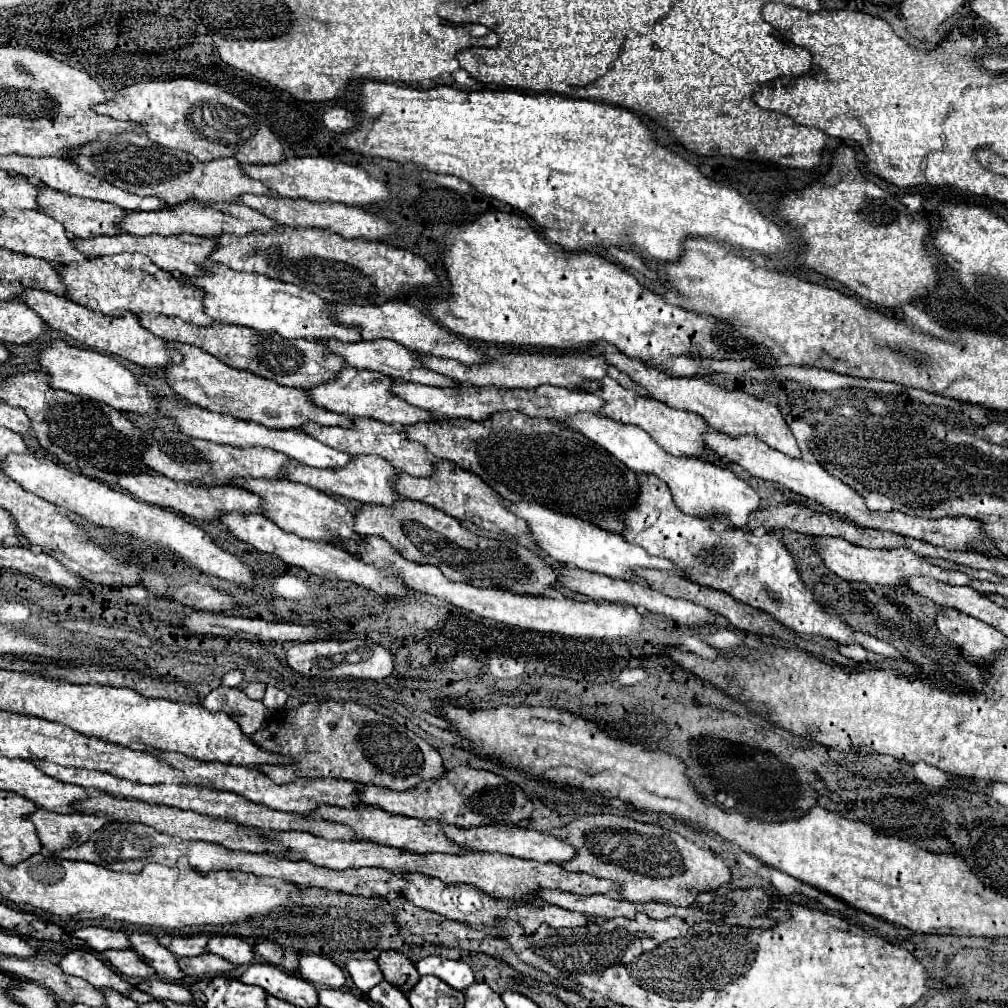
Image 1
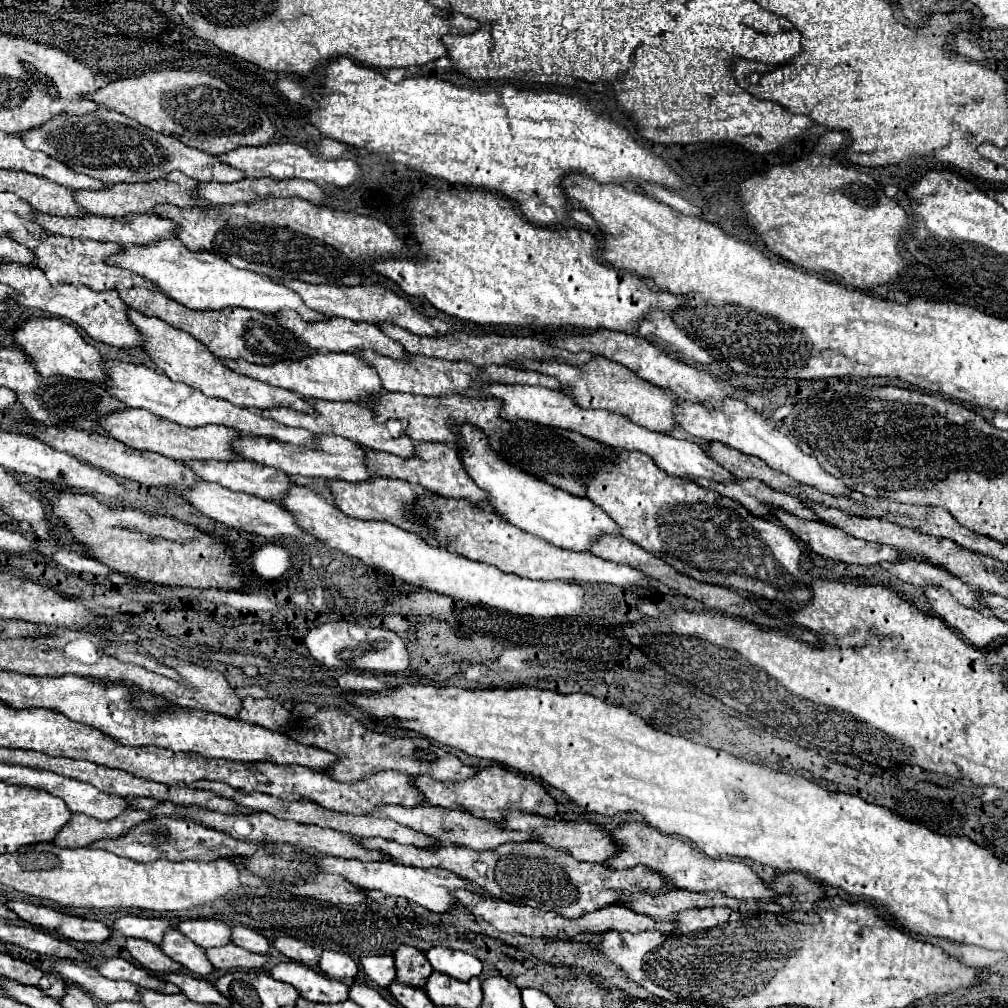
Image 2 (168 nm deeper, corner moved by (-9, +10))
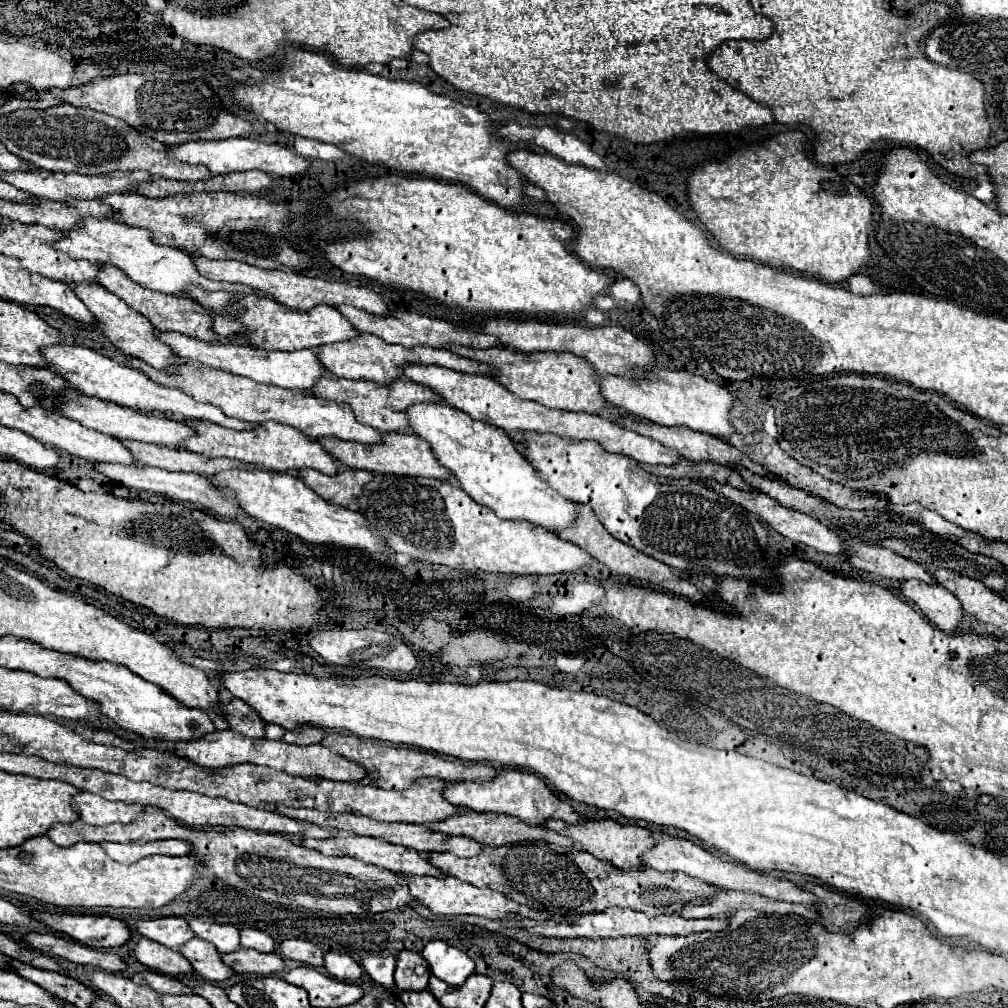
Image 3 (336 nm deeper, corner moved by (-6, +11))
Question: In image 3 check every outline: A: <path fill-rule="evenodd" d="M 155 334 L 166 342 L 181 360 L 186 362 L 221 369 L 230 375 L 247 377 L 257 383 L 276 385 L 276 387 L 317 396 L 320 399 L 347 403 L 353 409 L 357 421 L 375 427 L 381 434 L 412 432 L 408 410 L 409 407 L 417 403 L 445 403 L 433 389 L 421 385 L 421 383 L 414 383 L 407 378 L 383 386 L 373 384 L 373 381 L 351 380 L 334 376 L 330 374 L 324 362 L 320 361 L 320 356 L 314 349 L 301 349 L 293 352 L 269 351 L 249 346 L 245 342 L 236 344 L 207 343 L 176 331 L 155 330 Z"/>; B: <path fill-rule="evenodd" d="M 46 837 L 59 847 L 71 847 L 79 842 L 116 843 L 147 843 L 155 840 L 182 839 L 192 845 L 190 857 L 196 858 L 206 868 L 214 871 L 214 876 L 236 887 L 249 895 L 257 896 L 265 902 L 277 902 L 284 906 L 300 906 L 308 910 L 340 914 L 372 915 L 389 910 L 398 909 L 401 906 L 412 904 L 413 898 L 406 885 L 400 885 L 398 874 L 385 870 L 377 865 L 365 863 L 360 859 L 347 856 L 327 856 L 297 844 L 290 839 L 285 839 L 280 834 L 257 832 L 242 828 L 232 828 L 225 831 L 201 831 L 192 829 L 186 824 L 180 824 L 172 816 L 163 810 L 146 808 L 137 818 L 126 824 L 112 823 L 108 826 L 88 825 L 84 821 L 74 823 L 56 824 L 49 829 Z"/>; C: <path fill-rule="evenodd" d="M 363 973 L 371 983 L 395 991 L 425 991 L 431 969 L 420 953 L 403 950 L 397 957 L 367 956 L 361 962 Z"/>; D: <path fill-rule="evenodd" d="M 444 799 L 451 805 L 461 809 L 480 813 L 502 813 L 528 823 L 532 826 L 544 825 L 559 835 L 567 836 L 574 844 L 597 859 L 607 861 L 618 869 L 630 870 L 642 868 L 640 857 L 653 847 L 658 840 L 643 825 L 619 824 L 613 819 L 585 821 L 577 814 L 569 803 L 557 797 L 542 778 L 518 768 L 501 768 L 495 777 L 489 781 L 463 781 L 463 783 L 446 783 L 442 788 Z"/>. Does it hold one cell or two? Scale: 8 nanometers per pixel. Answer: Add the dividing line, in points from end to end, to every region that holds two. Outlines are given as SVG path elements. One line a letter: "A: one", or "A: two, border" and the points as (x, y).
A: two, border (330, 374), (326, 375), (307, 393)
B: one
C: two, border (396, 957), (395, 967), (392, 970), (395, 988)
D: two, border (583, 820), (572, 823), (548, 818), (543, 824)

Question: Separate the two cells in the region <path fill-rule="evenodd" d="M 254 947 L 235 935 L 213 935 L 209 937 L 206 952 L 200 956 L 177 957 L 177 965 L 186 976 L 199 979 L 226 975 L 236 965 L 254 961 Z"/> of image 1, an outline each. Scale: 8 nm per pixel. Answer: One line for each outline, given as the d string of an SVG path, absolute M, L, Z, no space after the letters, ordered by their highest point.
M213 935L213 937L209 937L206 951L221 956L235 965L250 965L256 956L254 947L235 935Z
M207 951L200 956L177 957L177 965L181 968L184 977L196 976L199 979L226 975L236 967L235 964L228 962L225 958Z

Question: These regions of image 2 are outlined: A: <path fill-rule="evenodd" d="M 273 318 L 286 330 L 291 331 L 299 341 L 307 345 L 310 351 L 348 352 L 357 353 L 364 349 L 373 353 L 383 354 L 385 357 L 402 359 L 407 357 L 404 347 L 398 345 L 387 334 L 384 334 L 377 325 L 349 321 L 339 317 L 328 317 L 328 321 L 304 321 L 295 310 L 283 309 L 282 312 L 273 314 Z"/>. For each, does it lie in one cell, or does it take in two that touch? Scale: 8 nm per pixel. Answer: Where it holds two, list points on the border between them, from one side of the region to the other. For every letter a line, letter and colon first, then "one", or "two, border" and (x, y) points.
A: one

